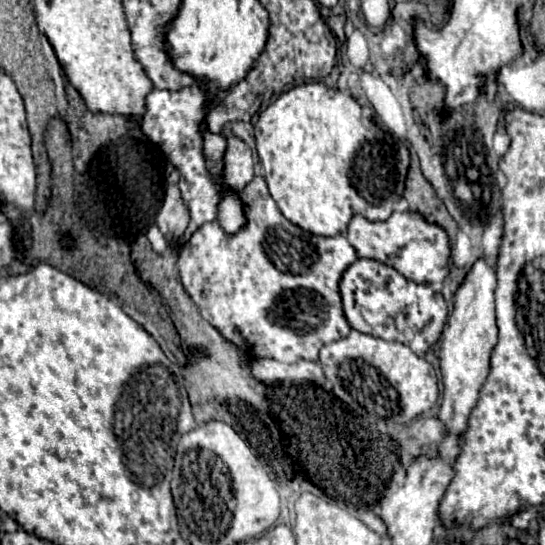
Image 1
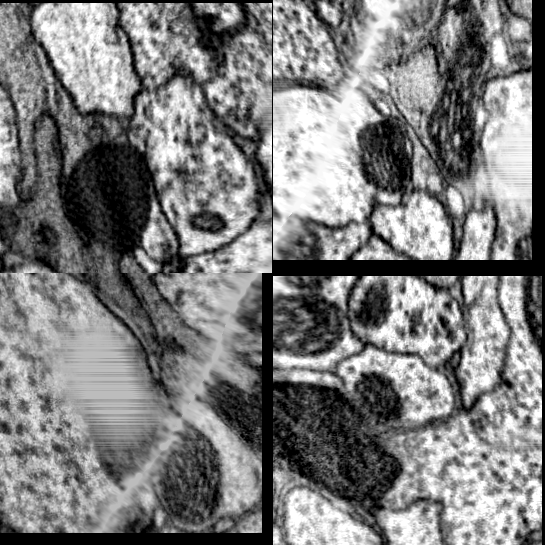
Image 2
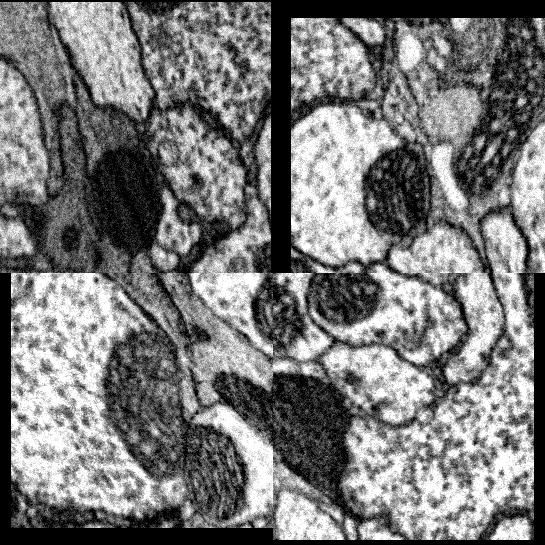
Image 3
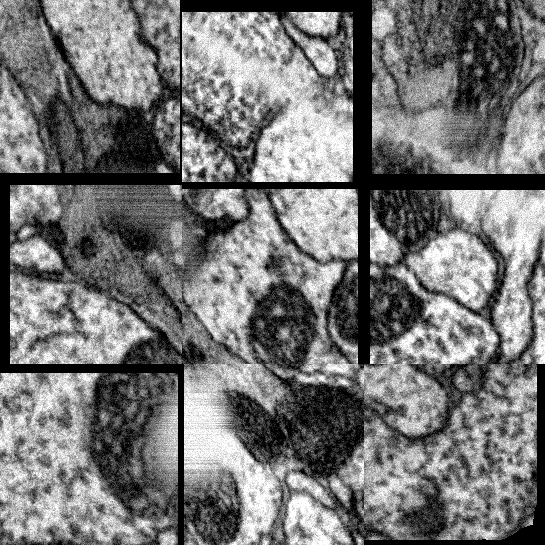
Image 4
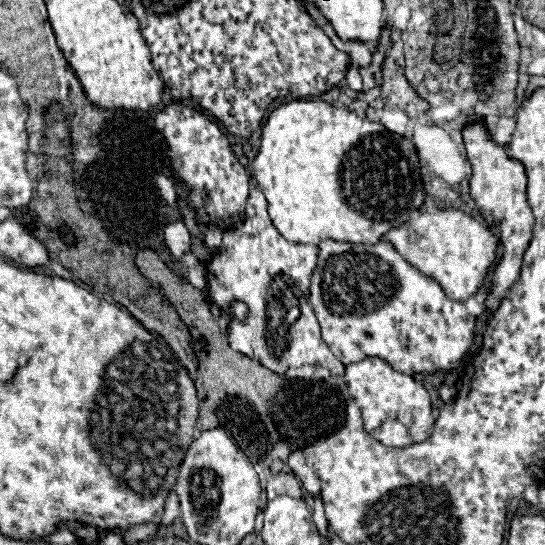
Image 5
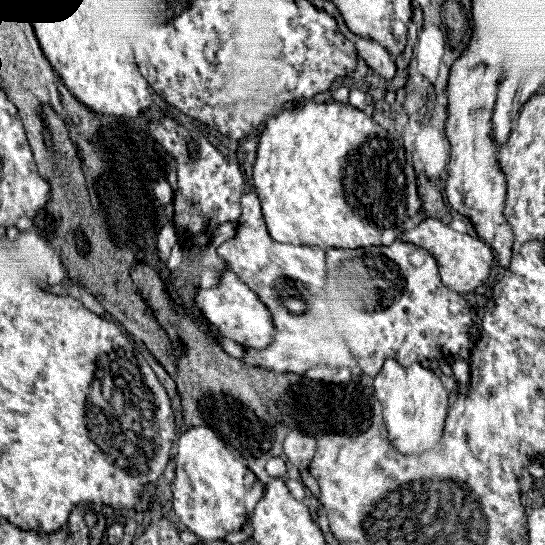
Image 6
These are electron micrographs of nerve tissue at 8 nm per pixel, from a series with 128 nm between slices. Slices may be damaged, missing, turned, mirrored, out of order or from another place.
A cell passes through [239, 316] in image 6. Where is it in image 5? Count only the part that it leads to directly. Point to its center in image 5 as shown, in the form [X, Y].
[239, 310]

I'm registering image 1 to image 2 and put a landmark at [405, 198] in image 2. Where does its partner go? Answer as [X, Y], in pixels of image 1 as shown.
[400, 219]

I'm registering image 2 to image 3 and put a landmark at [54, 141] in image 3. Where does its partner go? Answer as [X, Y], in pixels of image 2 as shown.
[30, 145]

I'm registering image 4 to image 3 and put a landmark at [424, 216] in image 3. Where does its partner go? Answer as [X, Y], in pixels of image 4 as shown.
[431, 218]

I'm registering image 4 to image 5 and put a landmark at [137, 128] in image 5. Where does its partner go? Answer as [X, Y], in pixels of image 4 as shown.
[140, 124]

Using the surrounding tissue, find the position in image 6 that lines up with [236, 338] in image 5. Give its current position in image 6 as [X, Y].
[221, 340]

